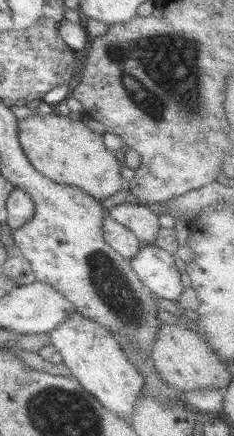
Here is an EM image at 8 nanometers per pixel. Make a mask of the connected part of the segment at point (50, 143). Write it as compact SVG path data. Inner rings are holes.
M37 111L32 116L18 119L18 128L19 142L27 160L50 180L78 187L103 200L129 185L120 175L124 165L121 157L108 151L102 137L82 121L63 117L56 111L50 114Z

